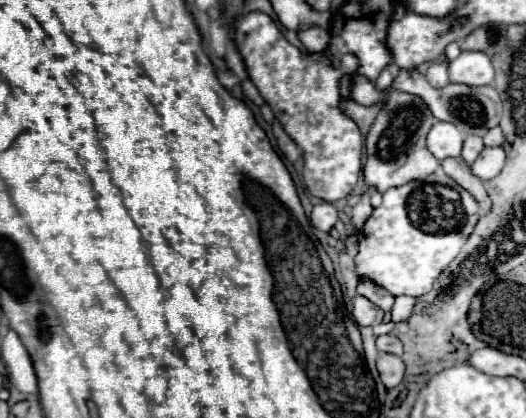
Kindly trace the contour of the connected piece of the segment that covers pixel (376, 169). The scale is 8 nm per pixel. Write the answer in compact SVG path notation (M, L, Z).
M394 87L384 91L384 107L374 119L366 135L366 167L364 177L370 187L376 187L380 193L394 185L404 185L414 177L426 177L436 171L438 159L426 147L426 135L434 125L434 115L428 105L412 93L402 93Z

